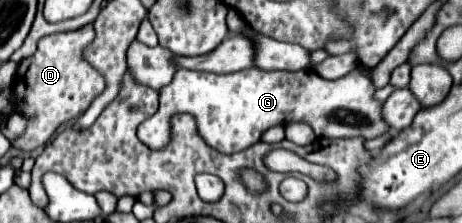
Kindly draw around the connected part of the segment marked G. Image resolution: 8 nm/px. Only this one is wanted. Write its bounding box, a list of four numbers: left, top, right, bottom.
[137,68,391,154]

